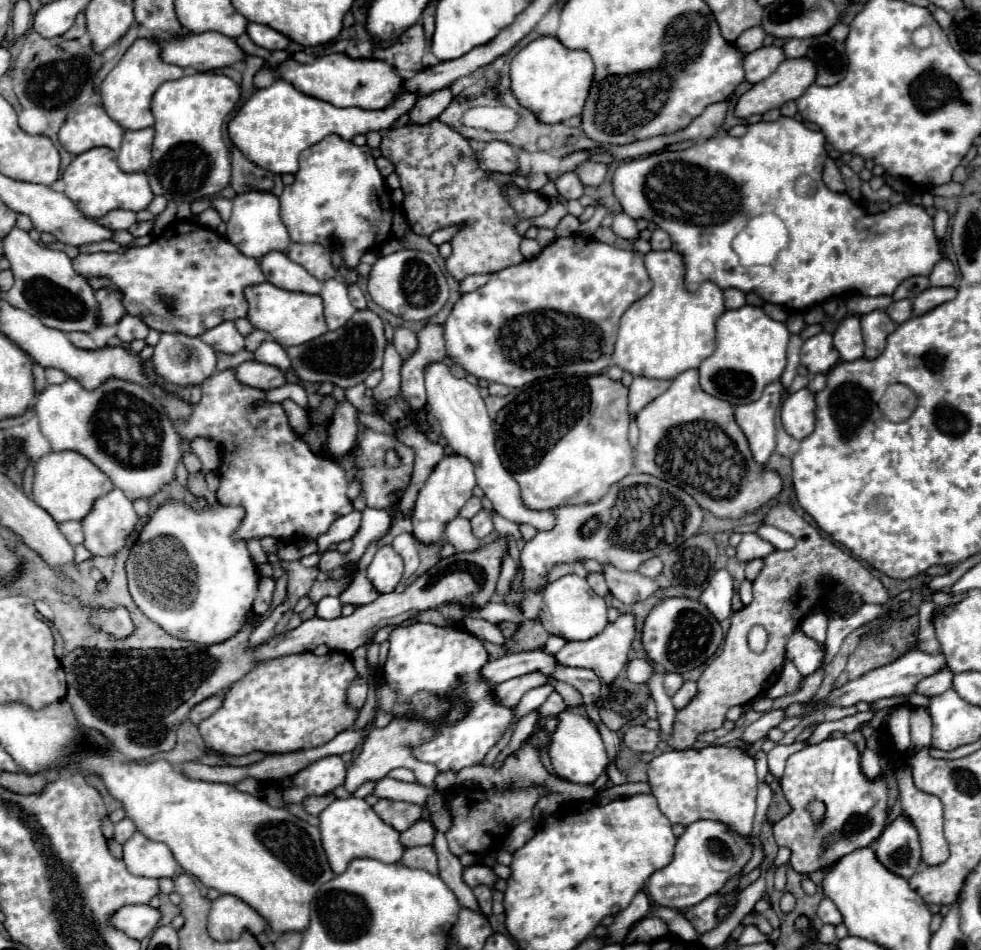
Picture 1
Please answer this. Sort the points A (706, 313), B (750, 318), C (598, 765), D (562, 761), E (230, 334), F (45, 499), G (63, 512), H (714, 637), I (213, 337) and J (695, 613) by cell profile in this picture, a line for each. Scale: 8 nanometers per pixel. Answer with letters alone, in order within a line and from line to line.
A
B
C D
E I
F G
H J

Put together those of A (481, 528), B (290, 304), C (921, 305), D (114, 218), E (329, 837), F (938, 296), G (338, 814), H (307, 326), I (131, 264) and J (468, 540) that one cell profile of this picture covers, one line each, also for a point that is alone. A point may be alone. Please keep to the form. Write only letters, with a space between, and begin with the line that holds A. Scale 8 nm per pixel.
A
B H
C F
D
E G
I
J

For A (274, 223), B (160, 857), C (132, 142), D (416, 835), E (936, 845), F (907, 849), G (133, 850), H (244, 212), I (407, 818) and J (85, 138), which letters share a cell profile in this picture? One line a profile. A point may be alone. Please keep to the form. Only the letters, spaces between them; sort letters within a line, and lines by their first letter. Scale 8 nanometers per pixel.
A H
B G
C
D
E
F
I
J

